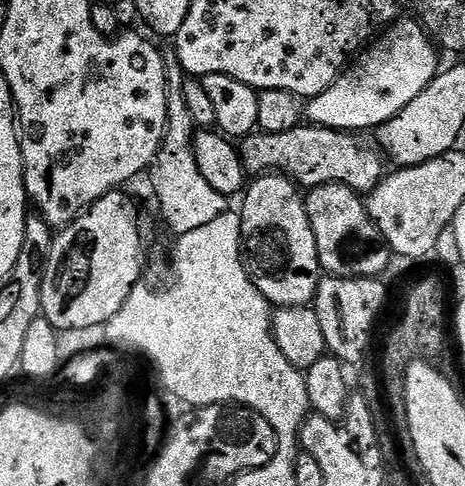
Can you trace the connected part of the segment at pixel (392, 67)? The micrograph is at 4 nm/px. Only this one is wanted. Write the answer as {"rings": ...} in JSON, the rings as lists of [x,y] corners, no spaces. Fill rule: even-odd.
{"rings":[[[405,20],[394,21],[346,68],[345,72],[335,79],[335,83],[331,83],[331,87],[327,87],[327,91],[323,91],[308,102],[307,117],[312,124],[319,125],[323,129],[339,129],[347,134],[357,131],[353,129],[375,131],[383,123],[399,115],[399,111],[403,111],[403,107],[407,107],[407,103],[411,103],[415,95],[425,90],[427,83],[431,83],[431,79],[439,72],[439,64],[437,65],[439,49],[421,26],[420,21]]]}

